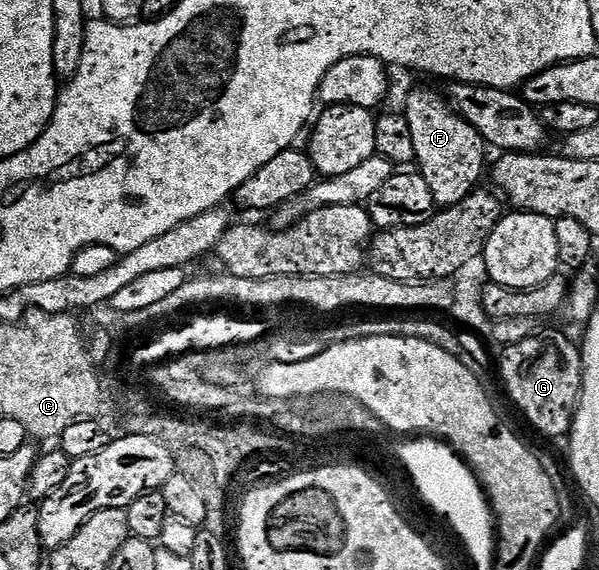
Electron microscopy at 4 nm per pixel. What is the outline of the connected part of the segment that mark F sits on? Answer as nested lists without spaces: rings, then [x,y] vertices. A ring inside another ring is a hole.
[[[420,86],[417,90],[409,92],[408,99],[405,100],[404,106],[402,106],[402,113],[406,116],[406,120],[410,124],[410,137],[414,140],[414,152],[416,153],[415,165],[418,167],[418,173],[426,180],[426,184],[430,184],[430,192],[434,192],[434,200],[436,201],[437,207],[443,208],[446,206],[453,206],[461,202],[463,198],[467,198],[473,190],[481,185],[480,177],[482,177],[483,174],[485,177],[486,174],[486,166],[484,170],[484,150],[486,151],[484,137],[482,137],[462,115],[456,113],[451,101],[449,101],[445,95],[443,98],[438,91],[431,90],[428,86]]]

